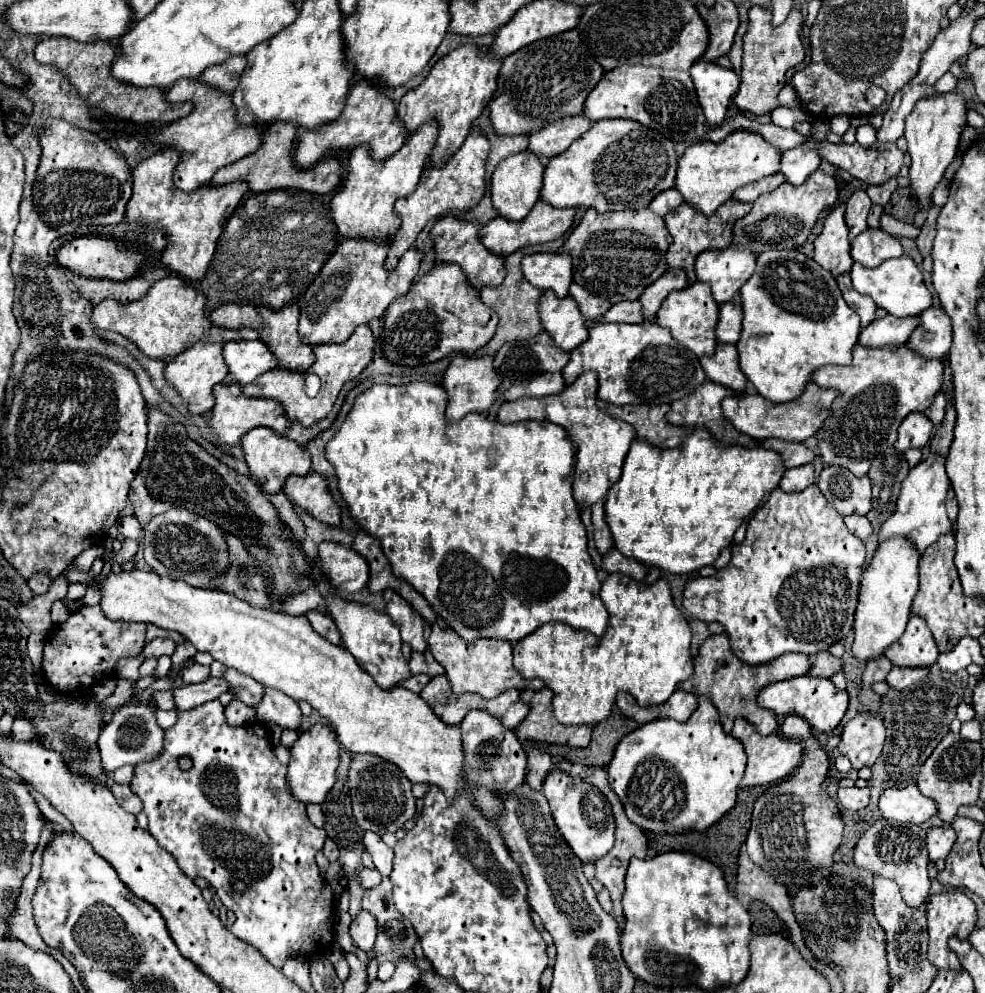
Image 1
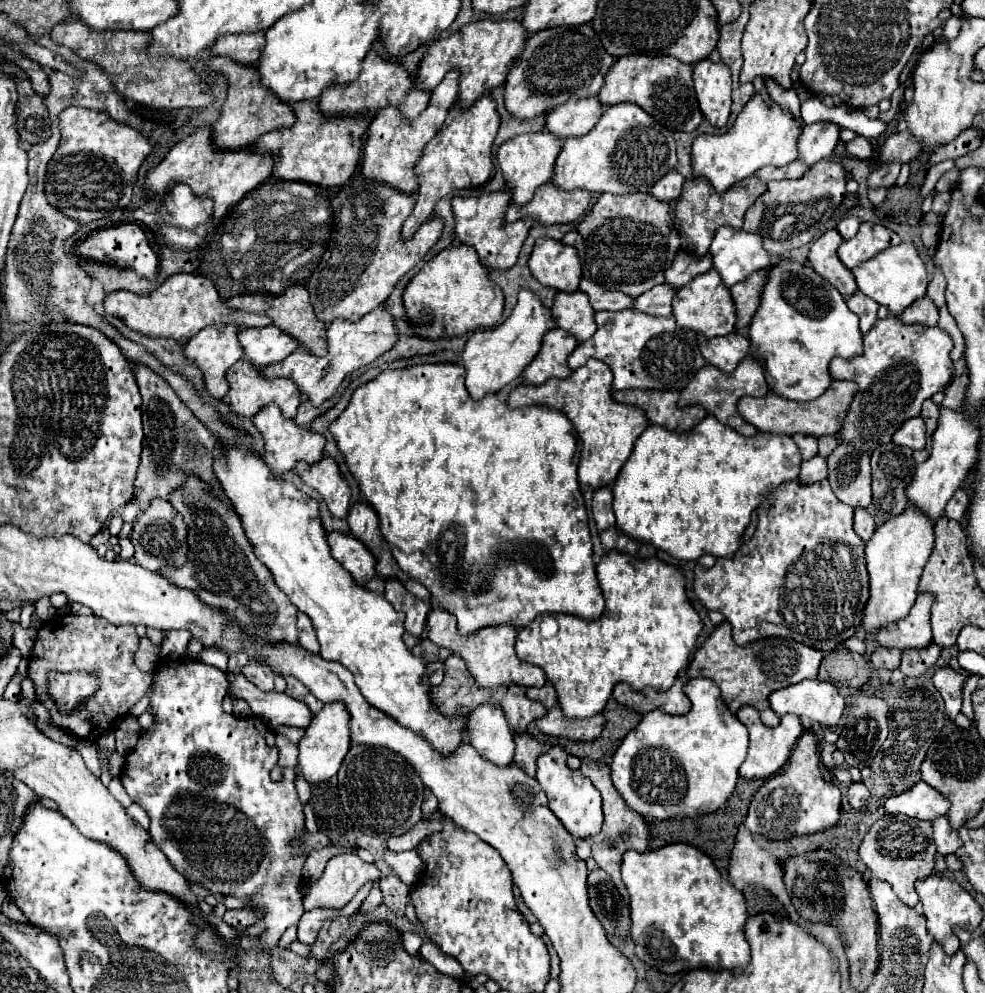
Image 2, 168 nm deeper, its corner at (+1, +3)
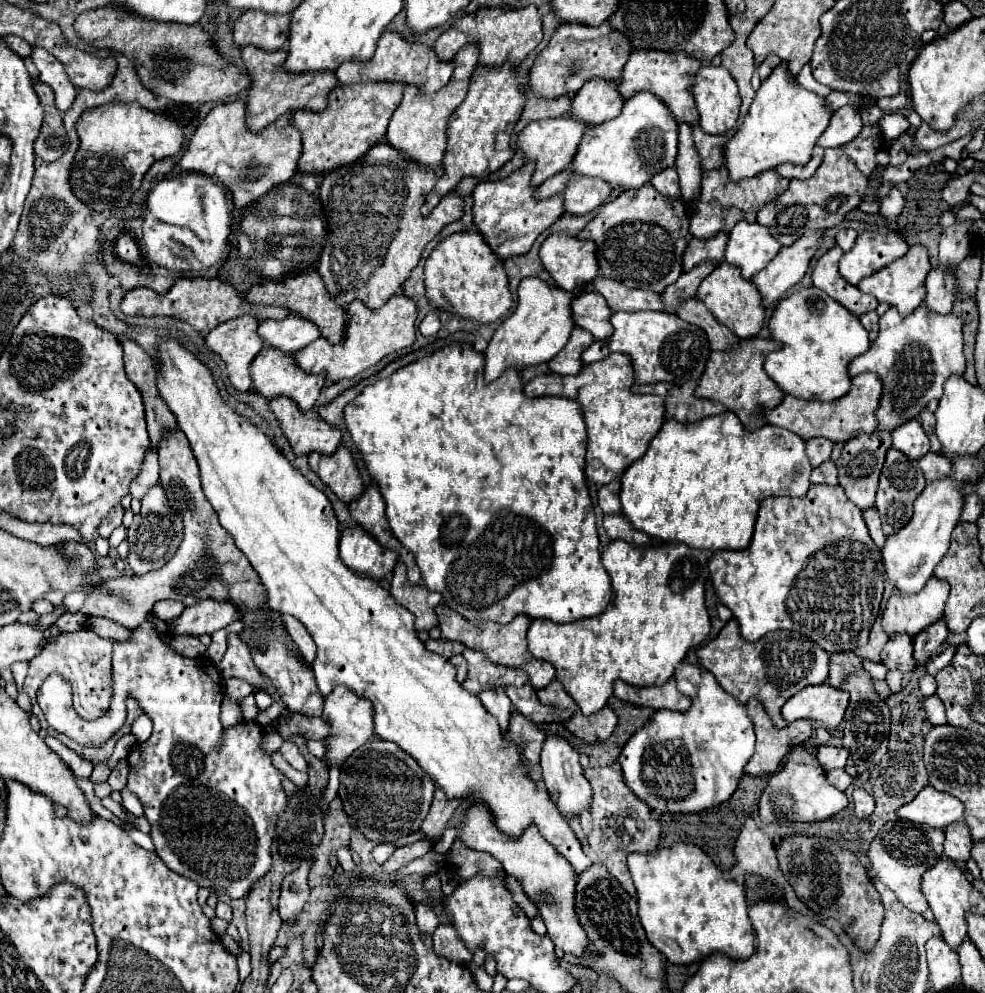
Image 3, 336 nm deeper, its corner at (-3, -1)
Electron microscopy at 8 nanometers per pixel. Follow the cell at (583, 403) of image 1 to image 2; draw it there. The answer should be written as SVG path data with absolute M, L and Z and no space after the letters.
M590 358L582 368L574 370L566 380L548 380L544 386L518 386L508 396L510 408L522 406L546 406L546 402L560 402L560 410L574 424L580 440L582 440L582 458L578 464L578 482L590 486L594 490L610 486L624 462L628 460L636 438L648 426L646 416L638 412L638 408L626 408L622 404L614 404L610 400L610 384L612 372L602 364L602 360Z

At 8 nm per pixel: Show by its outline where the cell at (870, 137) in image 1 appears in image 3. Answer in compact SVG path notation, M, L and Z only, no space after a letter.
M888 114L882 118L882 132L888 140L896 140L910 128L910 122L904 114Z

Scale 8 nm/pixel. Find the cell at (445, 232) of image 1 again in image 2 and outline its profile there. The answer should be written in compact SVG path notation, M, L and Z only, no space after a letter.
M500 190L494 194L482 196L456 196L452 198L452 212L454 212L454 236L460 244L474 246L478 252L480 262L490 270L510 270L516 264L518 252L522 248L522 240L526 240L530 230L530 220L518 220L512 228L502 228L502 216L510 206L510 192Z

